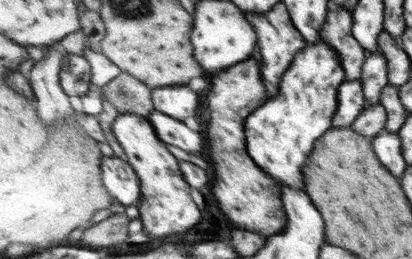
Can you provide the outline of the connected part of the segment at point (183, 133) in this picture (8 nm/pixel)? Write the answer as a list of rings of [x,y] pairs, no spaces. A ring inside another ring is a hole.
[[[154,109],[147,118],[155,125],[158,137],[164,143],[180,147],[180,149],[184,149],[188,153],[204,155],[202,151],[206,147],[207,139],[204,139],[204,135],[200,131],[192,131],[186,123],[172,119],[166,113],[160,113],[158,109]]]

